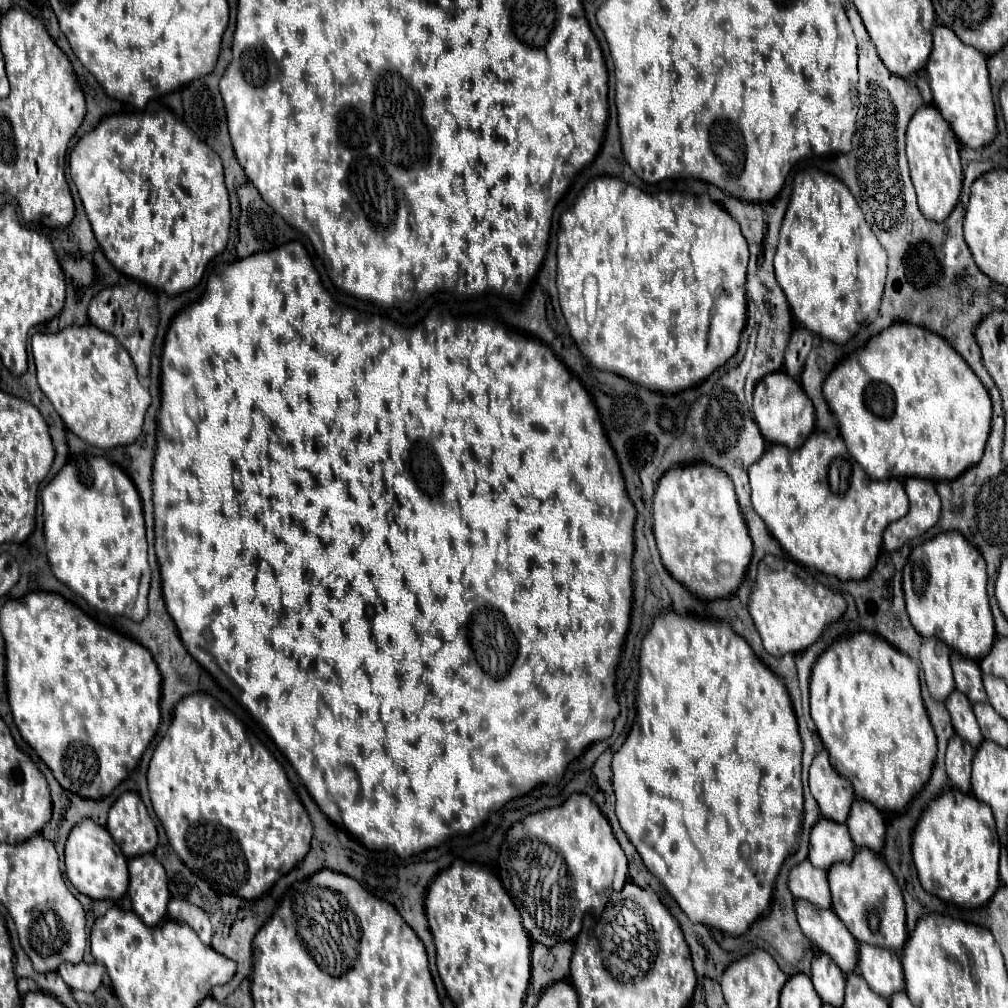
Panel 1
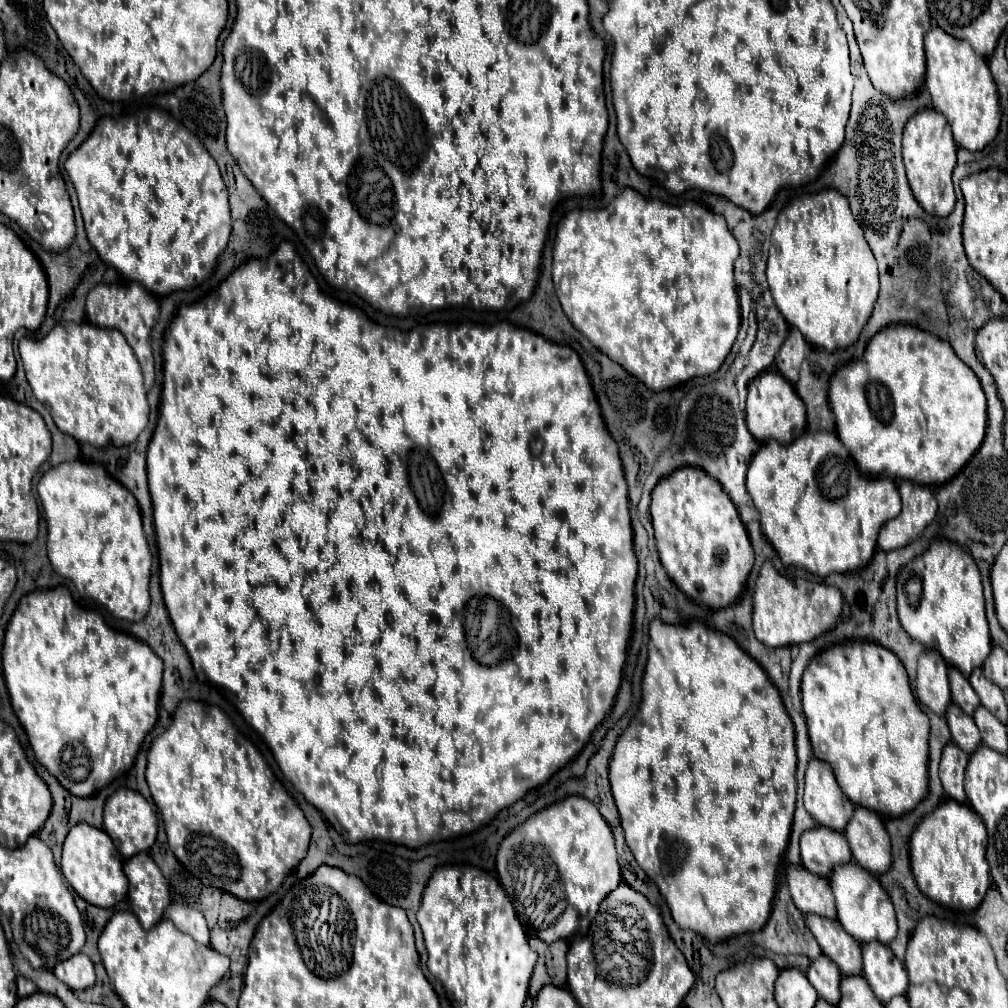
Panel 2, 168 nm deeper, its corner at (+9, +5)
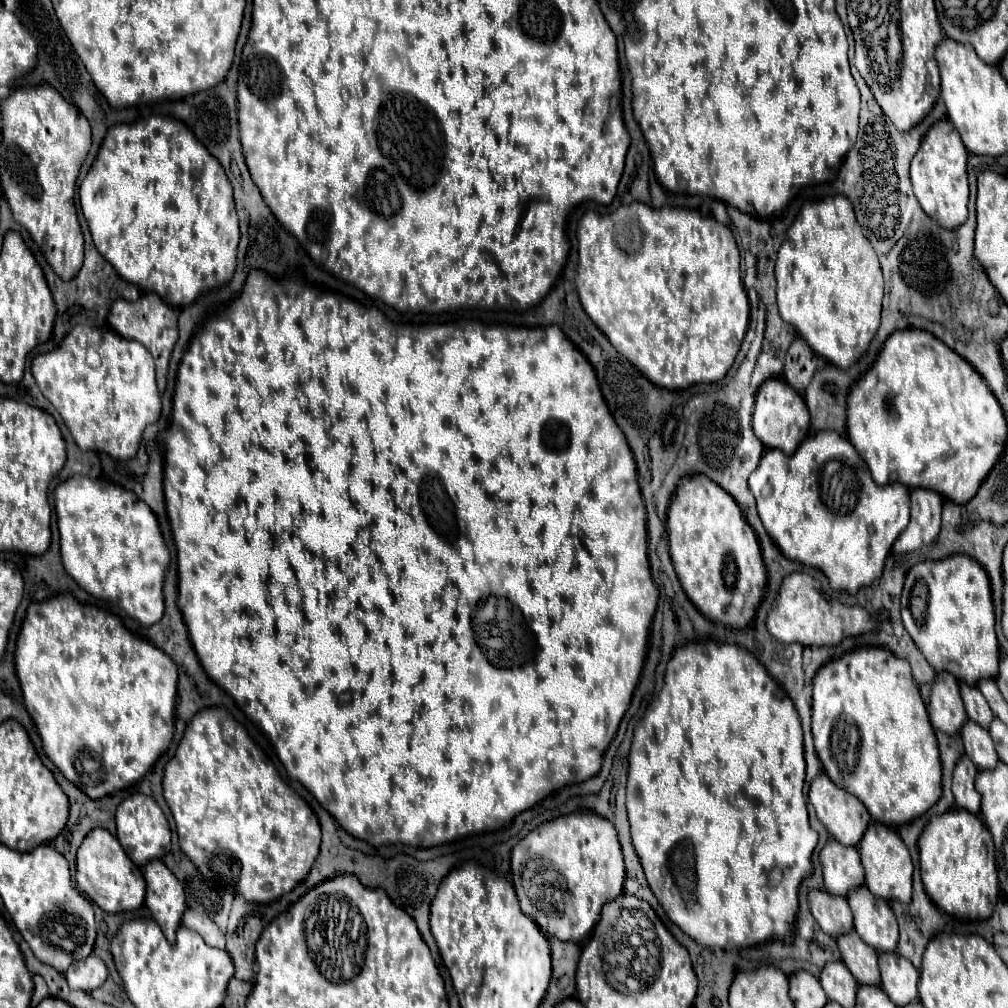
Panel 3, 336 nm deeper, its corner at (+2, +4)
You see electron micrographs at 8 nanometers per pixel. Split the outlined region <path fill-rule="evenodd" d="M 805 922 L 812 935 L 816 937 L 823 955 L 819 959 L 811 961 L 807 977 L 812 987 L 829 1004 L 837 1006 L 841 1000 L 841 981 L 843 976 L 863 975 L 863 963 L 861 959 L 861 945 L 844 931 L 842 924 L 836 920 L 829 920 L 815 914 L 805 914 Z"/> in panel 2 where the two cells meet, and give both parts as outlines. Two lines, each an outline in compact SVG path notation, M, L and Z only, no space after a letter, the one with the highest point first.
M805 914L805 922L816 937L823 955L836 963L843 976L863 975L861 945L844 931L837 919Z
M821 955L819 959L811 961L806 975L819 998L823 998L833 1006L840 1003L843 974L828 956Z

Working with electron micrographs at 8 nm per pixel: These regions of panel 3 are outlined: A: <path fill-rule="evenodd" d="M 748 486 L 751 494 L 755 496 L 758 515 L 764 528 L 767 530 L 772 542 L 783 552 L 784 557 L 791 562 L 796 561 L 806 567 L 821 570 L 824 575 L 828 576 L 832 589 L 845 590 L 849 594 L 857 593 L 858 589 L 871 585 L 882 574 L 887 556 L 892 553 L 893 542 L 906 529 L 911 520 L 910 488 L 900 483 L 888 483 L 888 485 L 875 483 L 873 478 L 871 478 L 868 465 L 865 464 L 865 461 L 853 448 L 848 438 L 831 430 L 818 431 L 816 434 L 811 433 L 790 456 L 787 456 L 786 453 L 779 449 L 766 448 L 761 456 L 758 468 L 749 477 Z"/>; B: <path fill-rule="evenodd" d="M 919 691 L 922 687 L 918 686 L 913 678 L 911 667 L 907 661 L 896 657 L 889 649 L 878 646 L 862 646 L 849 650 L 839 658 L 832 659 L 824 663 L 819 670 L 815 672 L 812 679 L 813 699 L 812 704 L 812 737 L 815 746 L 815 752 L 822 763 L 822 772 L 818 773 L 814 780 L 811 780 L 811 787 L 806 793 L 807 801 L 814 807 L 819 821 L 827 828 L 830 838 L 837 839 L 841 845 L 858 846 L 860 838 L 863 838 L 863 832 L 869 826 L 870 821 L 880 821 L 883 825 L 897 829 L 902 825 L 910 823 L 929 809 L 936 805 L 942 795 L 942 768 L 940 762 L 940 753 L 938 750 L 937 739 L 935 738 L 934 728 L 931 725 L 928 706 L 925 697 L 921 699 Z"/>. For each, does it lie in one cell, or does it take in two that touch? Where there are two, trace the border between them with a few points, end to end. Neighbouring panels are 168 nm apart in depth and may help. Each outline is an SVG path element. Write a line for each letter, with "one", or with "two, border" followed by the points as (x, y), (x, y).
A: one
B: two, border (823, 770), (842, 790), (853, 795), (864, 806), (872, 819)

